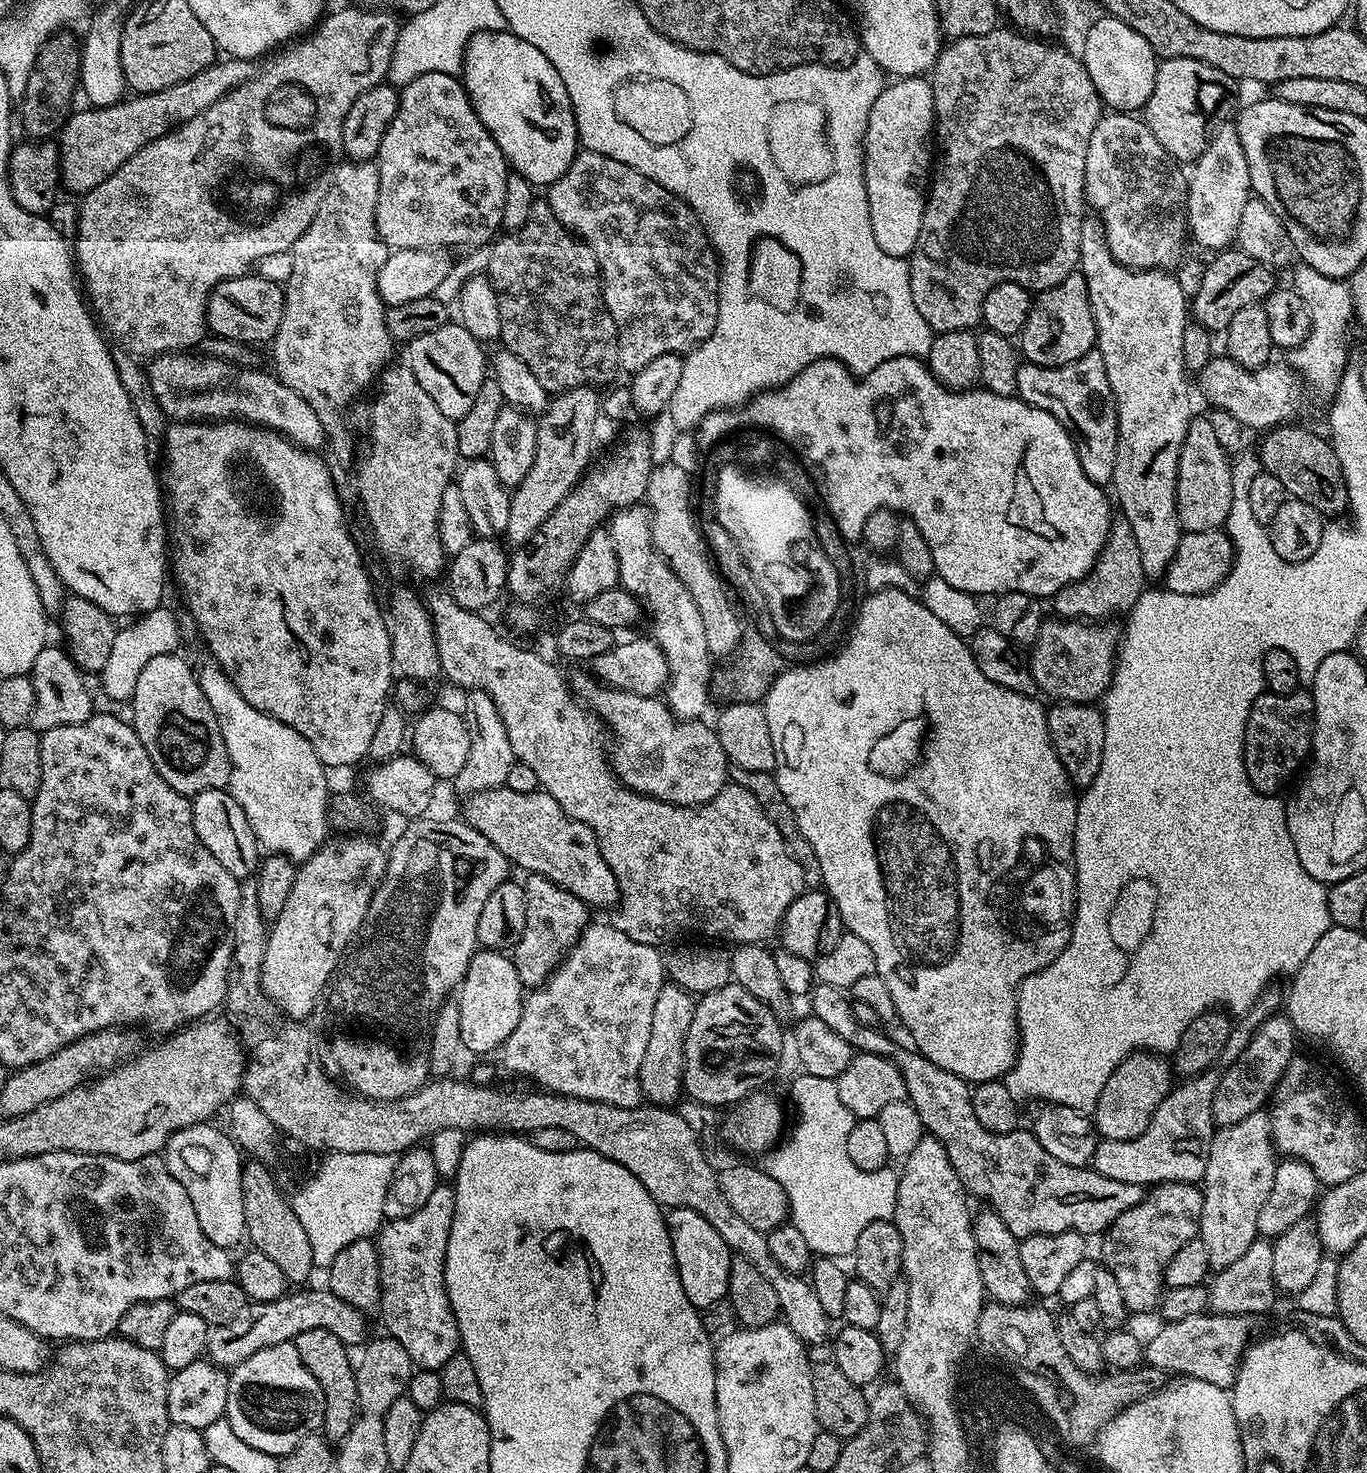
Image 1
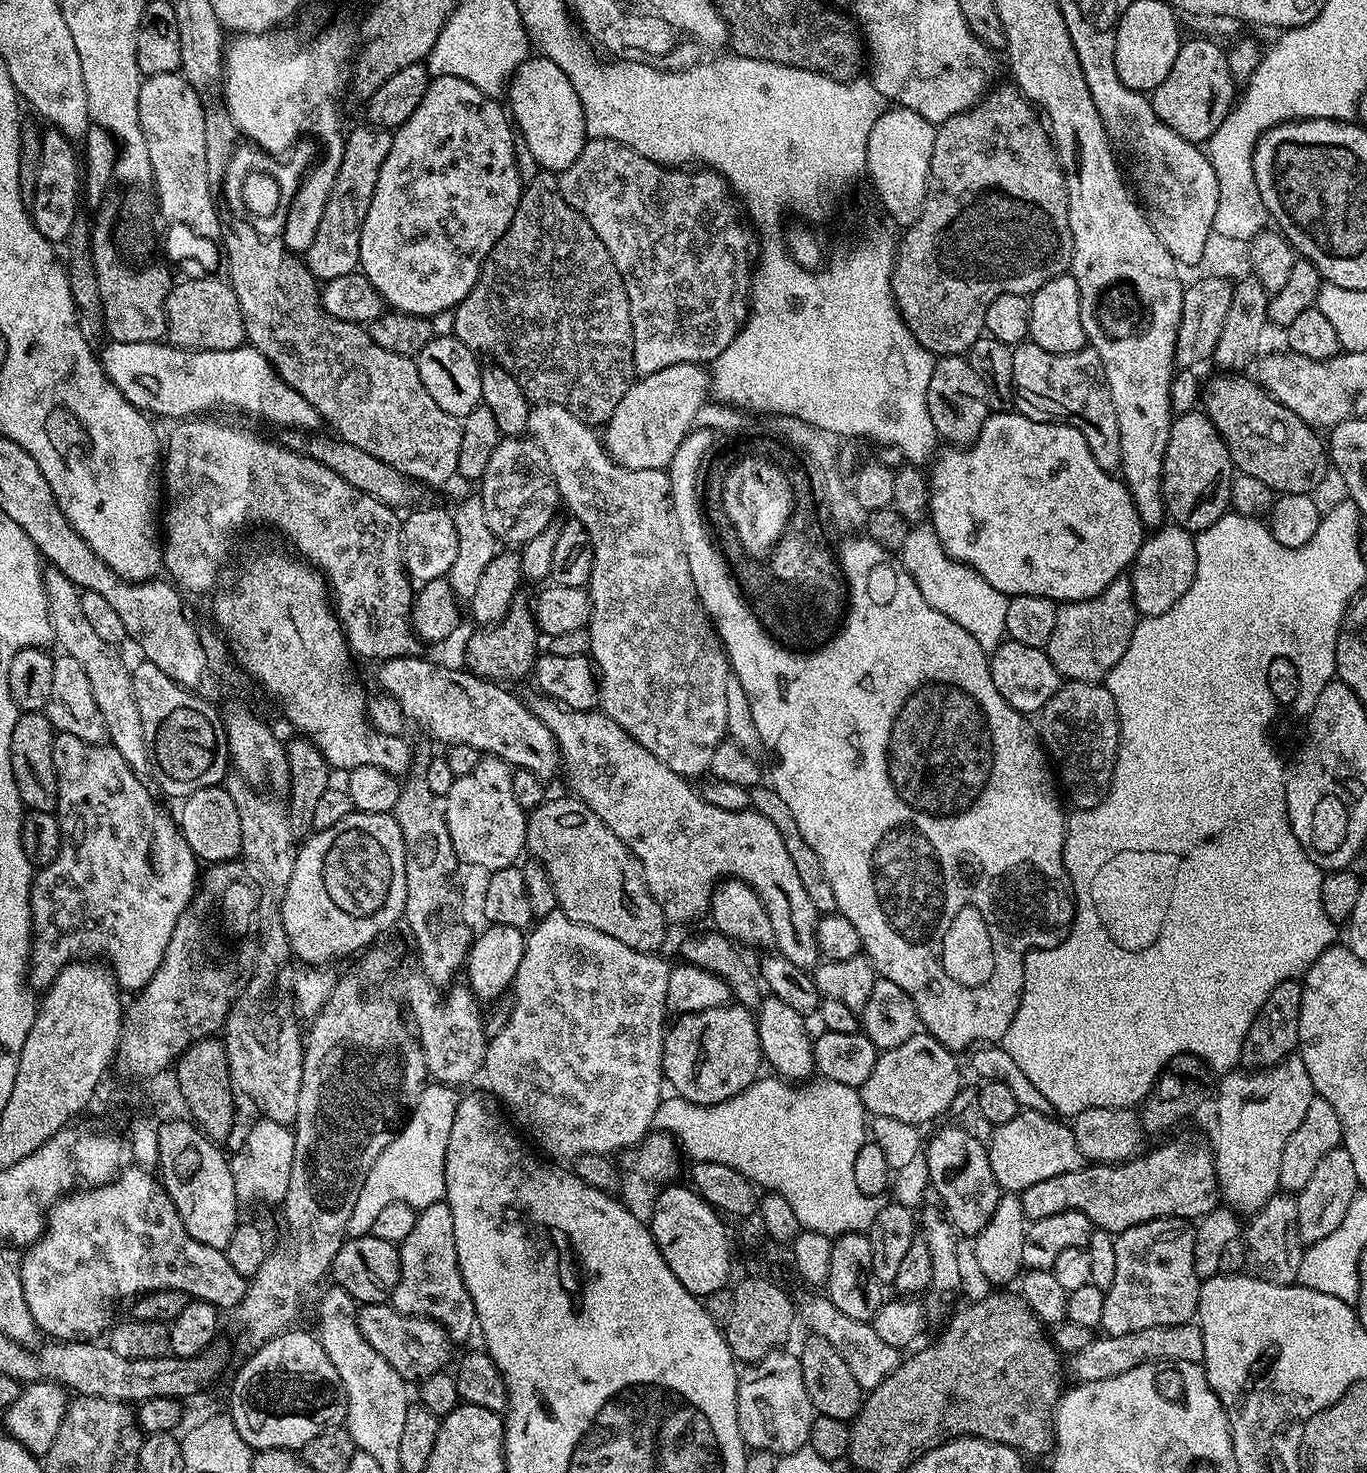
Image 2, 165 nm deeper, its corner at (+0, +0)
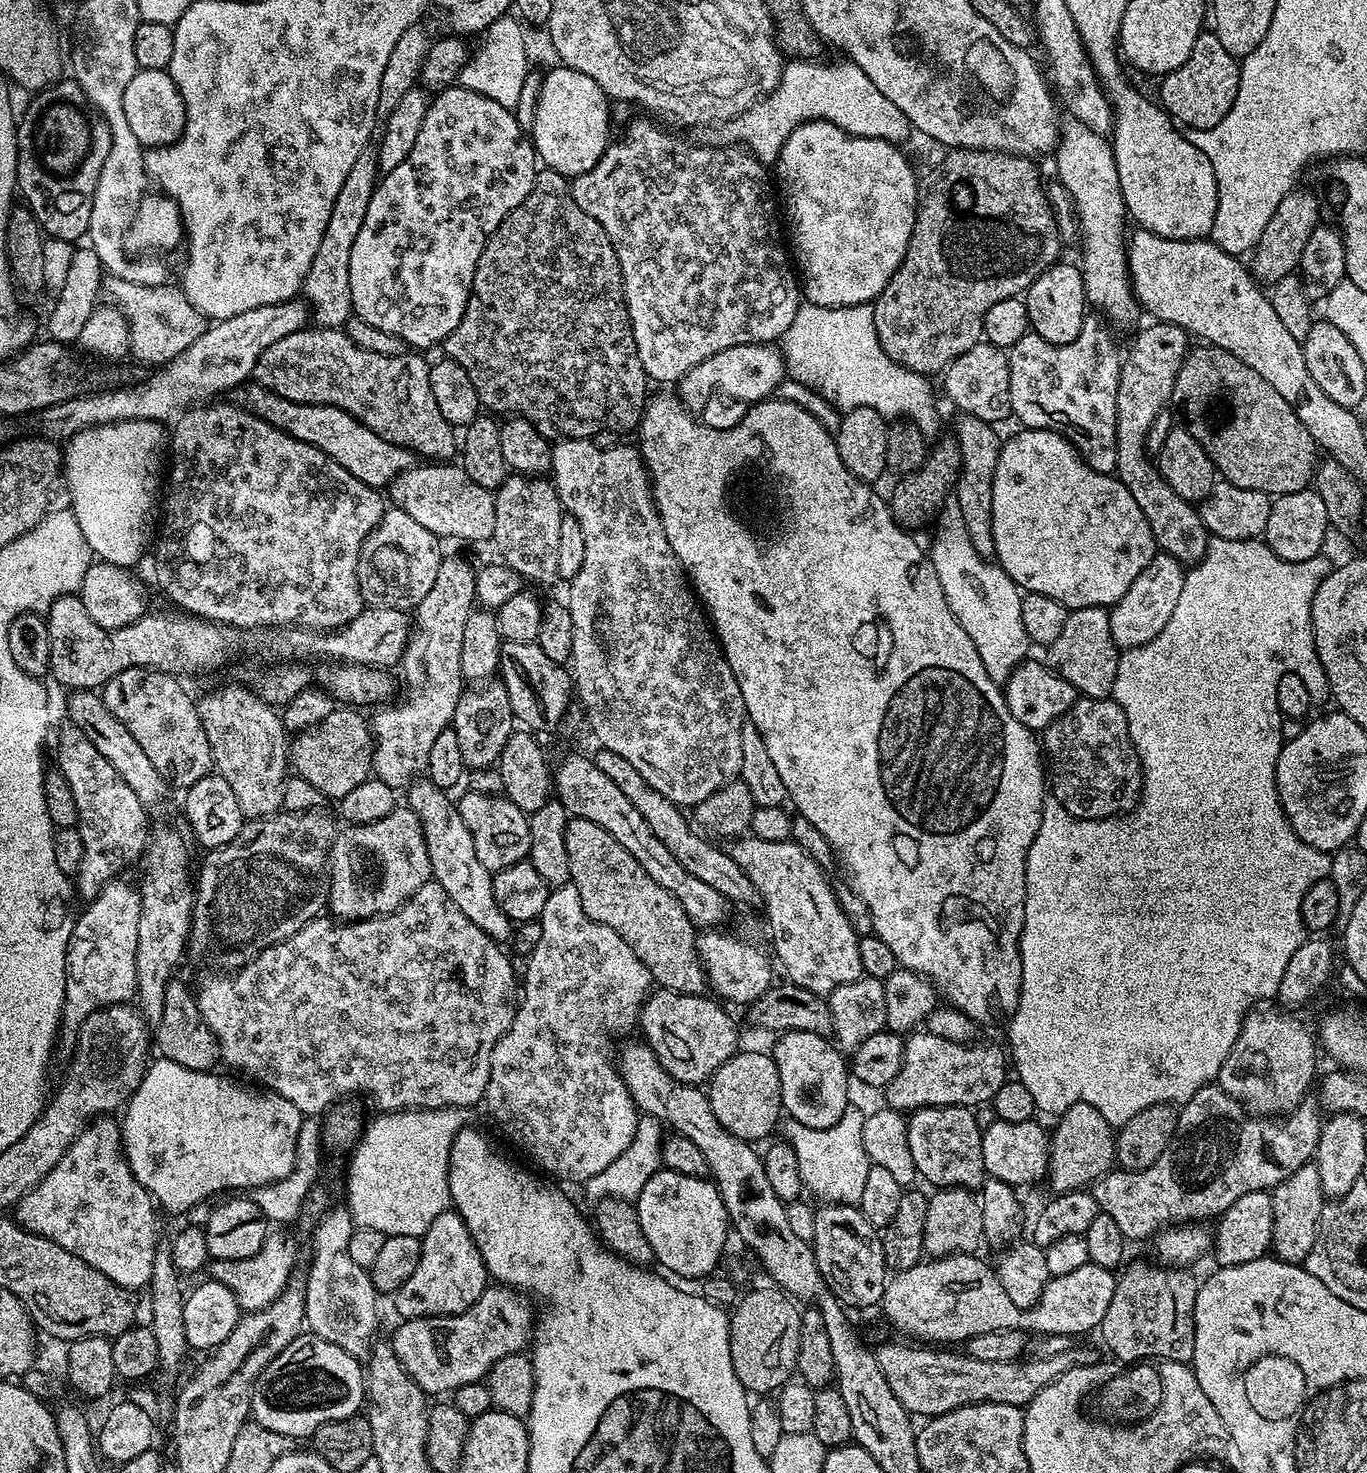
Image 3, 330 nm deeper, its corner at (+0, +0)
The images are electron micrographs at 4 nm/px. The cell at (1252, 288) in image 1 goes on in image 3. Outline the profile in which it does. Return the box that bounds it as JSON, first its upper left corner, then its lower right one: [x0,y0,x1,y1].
[1116,322,1210,566]

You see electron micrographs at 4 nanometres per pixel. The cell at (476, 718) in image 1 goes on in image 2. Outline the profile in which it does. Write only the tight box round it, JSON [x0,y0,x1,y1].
[443,755,528,874]

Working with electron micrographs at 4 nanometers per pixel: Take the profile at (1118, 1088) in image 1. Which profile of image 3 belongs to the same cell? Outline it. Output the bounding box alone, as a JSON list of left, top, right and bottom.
[1046,1102,1116,1193]

